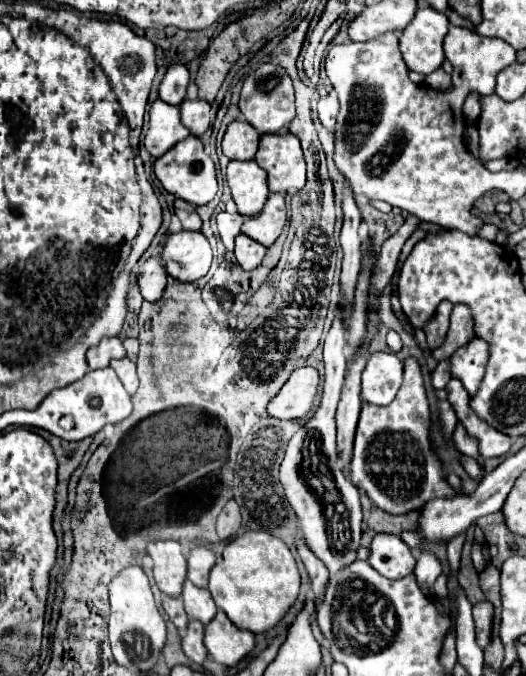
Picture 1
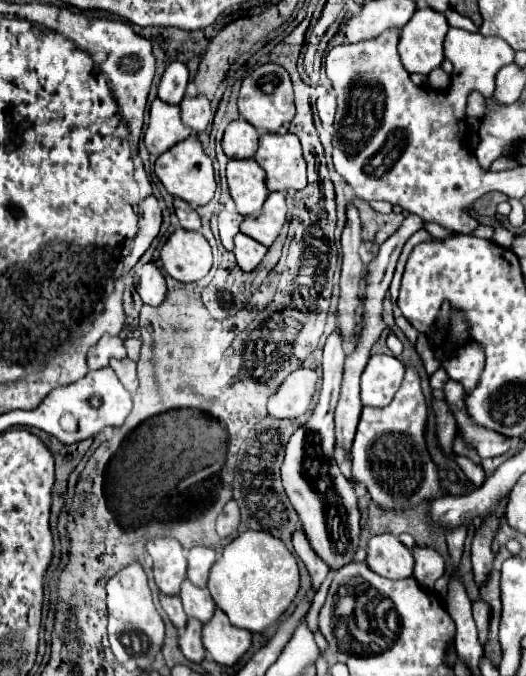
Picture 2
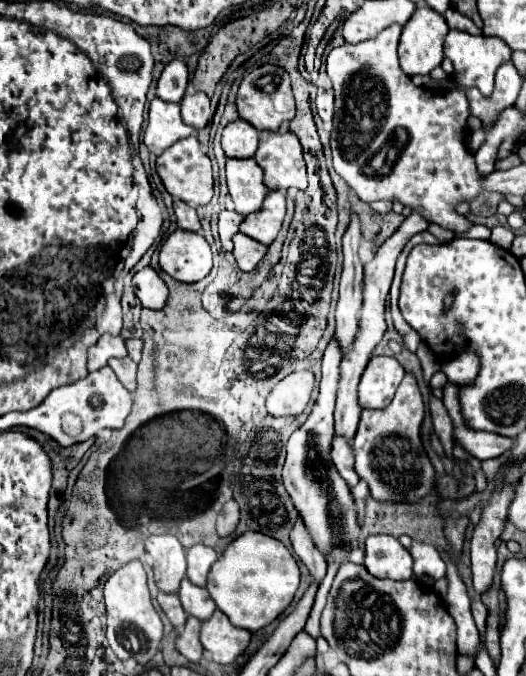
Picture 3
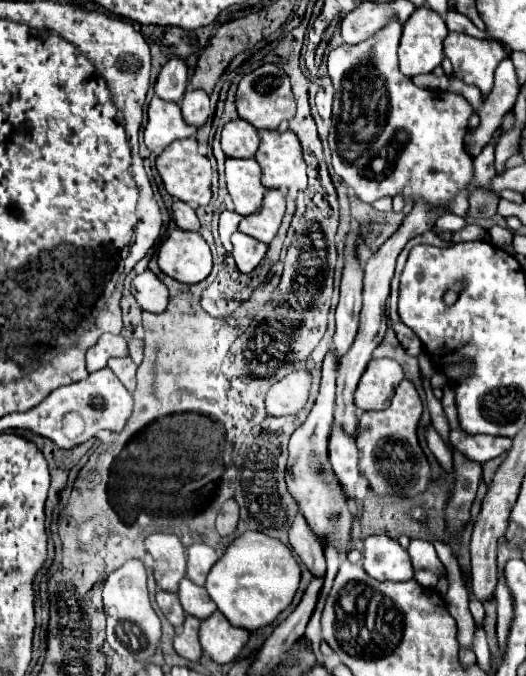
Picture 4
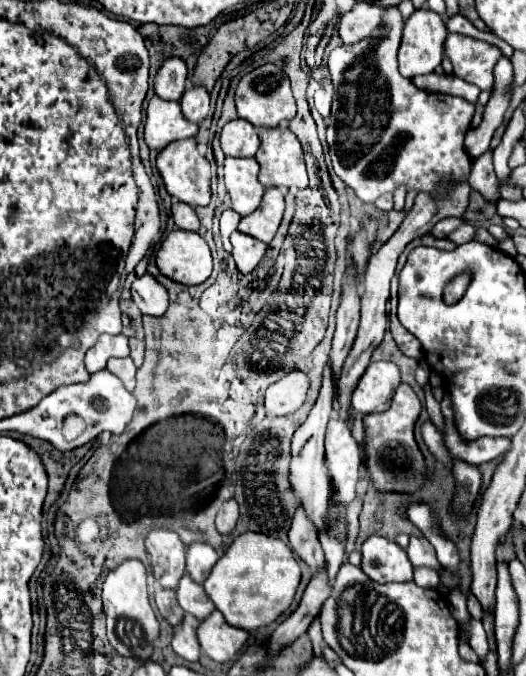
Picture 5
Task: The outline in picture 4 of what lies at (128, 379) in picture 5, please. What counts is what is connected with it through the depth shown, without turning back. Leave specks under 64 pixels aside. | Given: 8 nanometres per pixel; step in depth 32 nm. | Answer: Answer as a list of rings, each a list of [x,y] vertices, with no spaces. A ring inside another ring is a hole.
[[[112,358],[112,360],[108,360],[108,368],[118,376],[118,380],[130,392],[134,392],[134,388],[136,388],[136,364],[132,362],[132,358]]]

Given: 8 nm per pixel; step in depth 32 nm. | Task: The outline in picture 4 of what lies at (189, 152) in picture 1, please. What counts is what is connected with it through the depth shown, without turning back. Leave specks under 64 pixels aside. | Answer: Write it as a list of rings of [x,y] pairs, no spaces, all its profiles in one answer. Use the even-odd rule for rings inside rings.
[[[194,136],[186,140],[172,142],[158,158],[156,158],[156,170],[166,186],[166,192],[178,200],[184,200],[186,204],[192,204],[194,208],[206,206],[212,198],[212,166],[206,156],[198,152],[198,142]]]

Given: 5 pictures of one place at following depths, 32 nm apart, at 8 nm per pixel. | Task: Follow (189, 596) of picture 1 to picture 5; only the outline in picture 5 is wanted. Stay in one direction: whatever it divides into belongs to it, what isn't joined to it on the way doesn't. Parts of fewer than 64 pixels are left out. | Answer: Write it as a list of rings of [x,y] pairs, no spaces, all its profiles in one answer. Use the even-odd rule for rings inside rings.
[[[188,574],[180,580],[180,586],[178,586],[176,594],[178,594],[178,602],[180,602],[182,610],[196,616],[198,620],[208,618],[216,610],[216,606],[208,598],[206,590],[200,584],[192,582]]]

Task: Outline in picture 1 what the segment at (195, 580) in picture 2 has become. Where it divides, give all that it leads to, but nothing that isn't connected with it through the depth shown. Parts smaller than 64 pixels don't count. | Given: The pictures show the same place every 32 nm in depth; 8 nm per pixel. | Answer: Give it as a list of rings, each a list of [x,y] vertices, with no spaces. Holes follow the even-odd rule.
[[[194,548],[188,554],[188,580],[198,588],[208,588],[208,574],[216,564],[216,554],[208,548]]]

